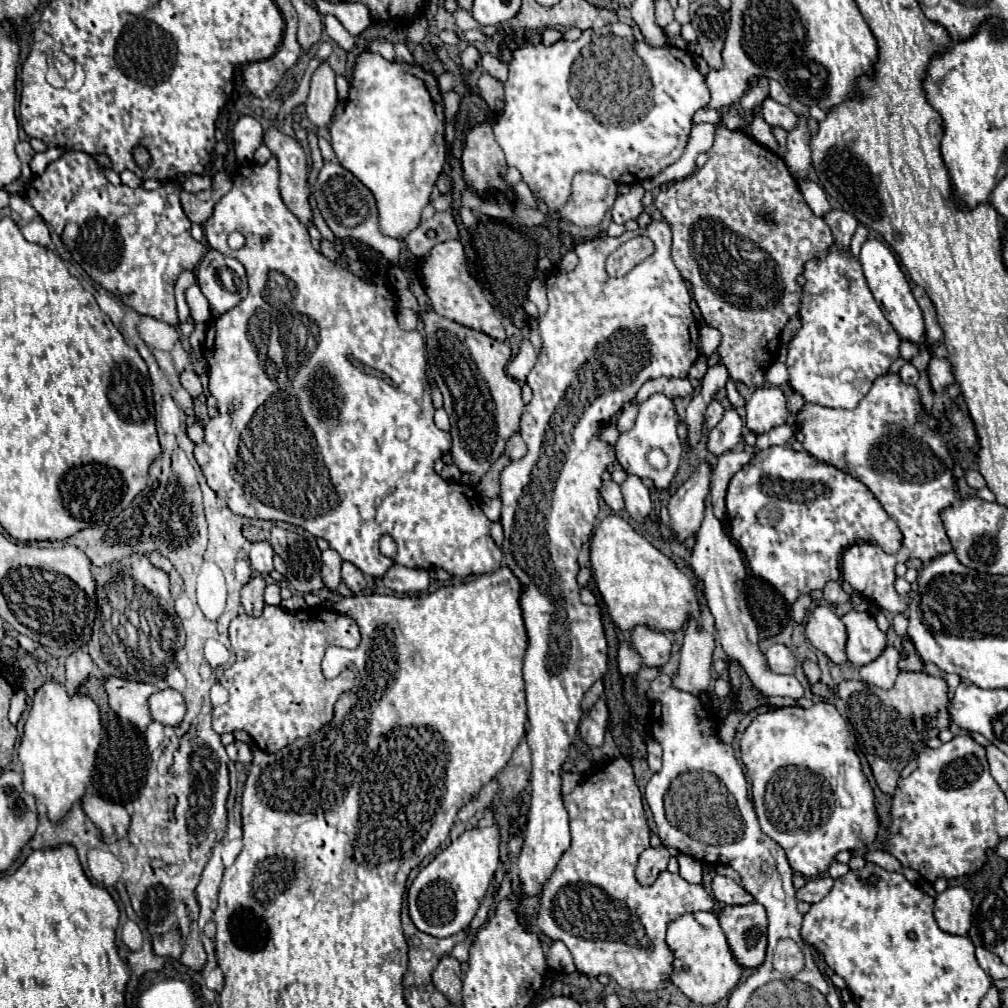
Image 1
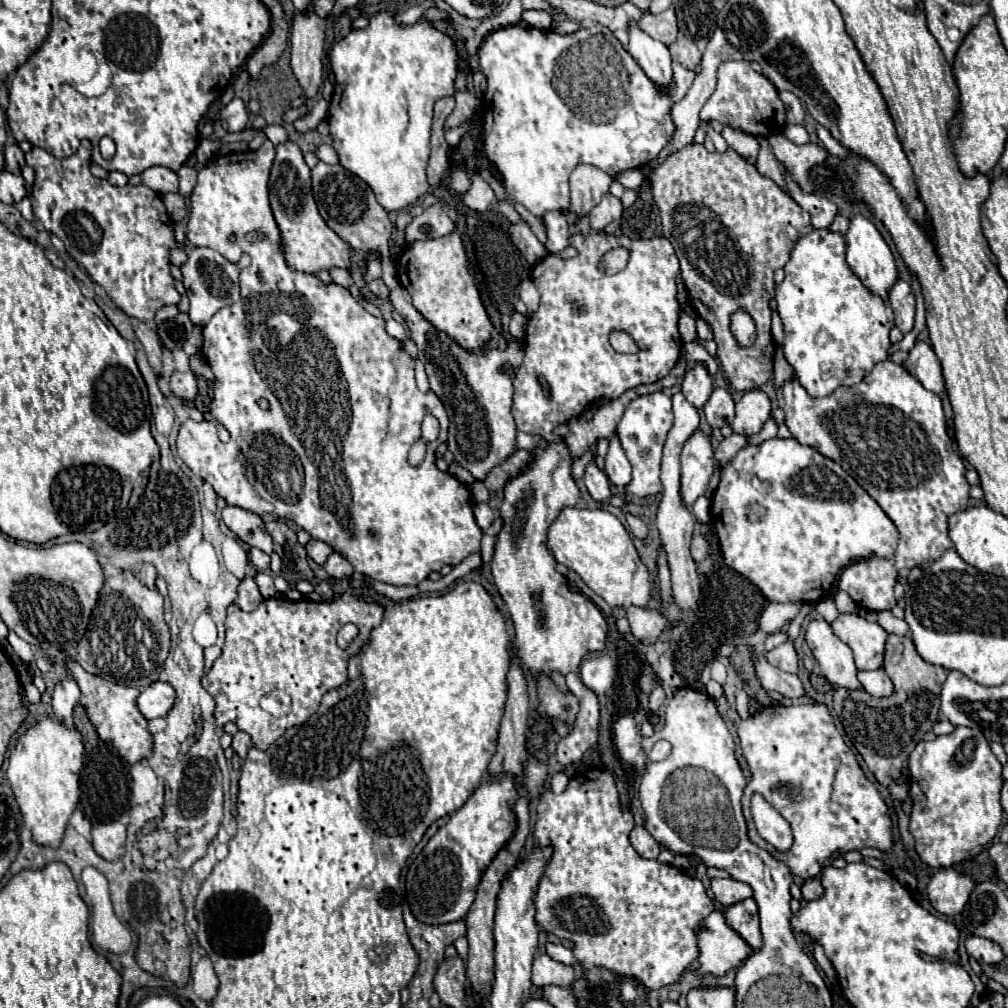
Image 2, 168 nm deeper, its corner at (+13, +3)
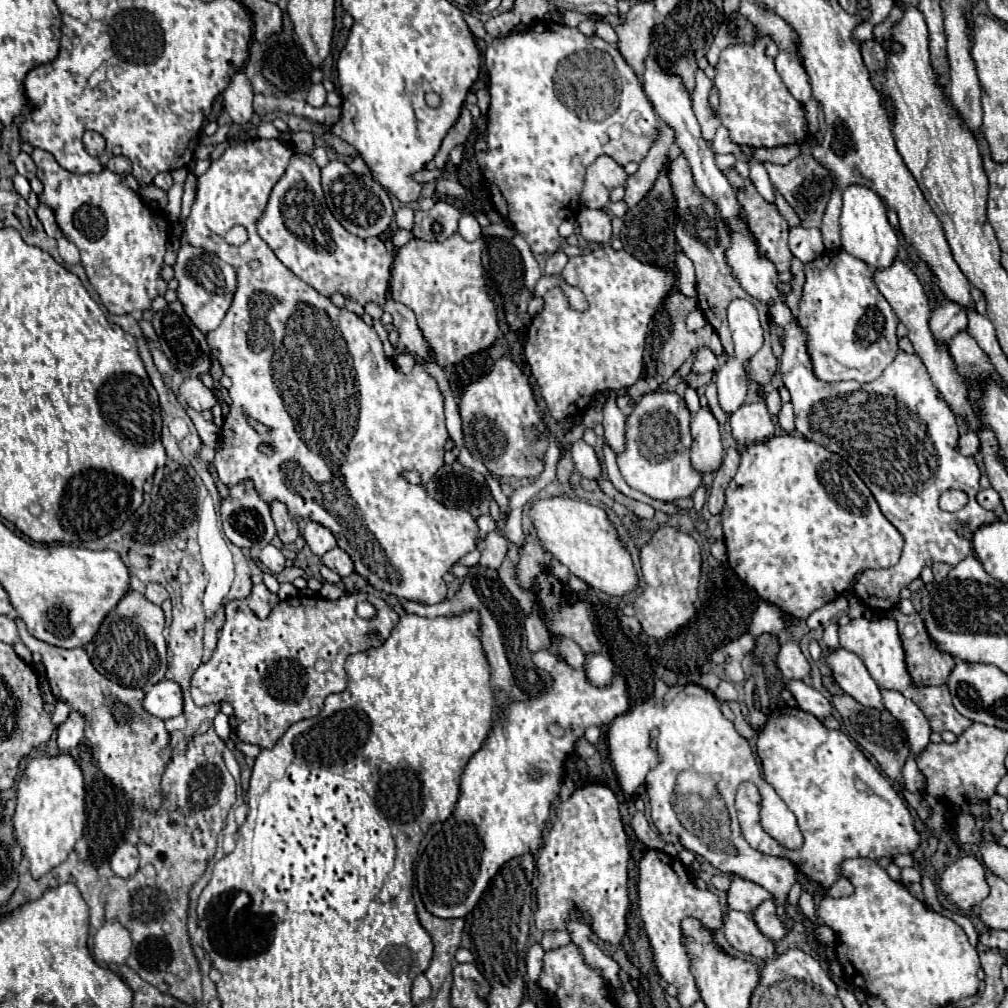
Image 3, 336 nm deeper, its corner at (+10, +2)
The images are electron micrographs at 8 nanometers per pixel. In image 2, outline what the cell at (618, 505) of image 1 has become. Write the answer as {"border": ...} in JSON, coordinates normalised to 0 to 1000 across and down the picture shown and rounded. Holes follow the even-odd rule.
{"border":[[[585,457],[581,461],[579,479],[581,479],[581,485],[583,485],[583,489],[587,491],[589,497],[603,497],[605,495],[605,479],[603,479],[603,473],[591,461],[591,457]]]}

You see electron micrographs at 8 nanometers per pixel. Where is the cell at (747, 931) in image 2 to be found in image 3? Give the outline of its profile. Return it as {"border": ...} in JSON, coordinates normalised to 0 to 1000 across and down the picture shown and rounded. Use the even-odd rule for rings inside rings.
{"border":[[[767,893],[755,895],[755,899],[751,899],[751,903],[745,905],[745,911],[751,915],[751,921],[755,923],[755,927],[759,927],[767,935],[775,933],[783,925],[783,921],[773,915],[773,911],[769,907]]]}

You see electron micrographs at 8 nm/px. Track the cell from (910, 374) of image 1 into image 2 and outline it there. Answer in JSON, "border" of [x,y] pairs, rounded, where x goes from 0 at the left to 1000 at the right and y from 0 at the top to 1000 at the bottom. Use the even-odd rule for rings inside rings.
{"border":[[[911,338],[903,348],[901,358],[897,360],[901,370],[905,370],[921,388],[929,390],[931,394],[938,392],[938,382],[935,374],[935,362],[929,354],[927,346],[919,338]]]}

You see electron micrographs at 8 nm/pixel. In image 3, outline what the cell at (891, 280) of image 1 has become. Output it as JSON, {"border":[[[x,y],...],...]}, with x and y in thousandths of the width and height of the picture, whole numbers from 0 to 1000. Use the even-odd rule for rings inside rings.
{"border":[[[842,185],[836,190],[836,212],[834,212],[834,246],[848,256],[854,256],[868,268],[882,266],[892,248],[892,236],[878,214],[876,198],[858,185]]]}

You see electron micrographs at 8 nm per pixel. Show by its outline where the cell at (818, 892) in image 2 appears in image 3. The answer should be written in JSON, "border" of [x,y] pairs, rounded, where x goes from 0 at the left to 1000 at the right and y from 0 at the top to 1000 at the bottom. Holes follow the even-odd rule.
{"border":[[[832,871],[824,881],[818,883],[818,889],[822,889],[822,891],[842,889],[842,887],[846,887],[846,879],[844,879],[844,875],[840,871]]]}

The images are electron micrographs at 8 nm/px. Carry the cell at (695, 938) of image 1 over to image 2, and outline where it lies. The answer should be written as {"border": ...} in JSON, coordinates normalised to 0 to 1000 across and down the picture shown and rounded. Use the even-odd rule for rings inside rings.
{"border":[[[710,902],[696,916],[692,924],[692,965],[694,967],[718,967],[722,961],[732,959],[744,949],[746,939],[720,916],[718,904]]]}

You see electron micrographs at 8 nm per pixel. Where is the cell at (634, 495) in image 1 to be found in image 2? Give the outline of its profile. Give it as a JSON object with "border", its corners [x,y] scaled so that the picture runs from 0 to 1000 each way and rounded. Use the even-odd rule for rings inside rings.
{"border":[[[607,432],[603,436],[603,439],[605,439],[605,443],[603,443],[603,449],[599,453],[599,467],[607,479],[619,483],[625,477],[625,469],[627,469],[625,457],[617,445],[613,432]]]}

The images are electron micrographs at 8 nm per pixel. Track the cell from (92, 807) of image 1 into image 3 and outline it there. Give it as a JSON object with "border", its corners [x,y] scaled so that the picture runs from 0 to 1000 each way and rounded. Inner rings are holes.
{"border":[[[122,835],[120,839],[116,839],[116,843],[108,849],[108,857],[112,861],[112,865],[116,869],[122,869],[122,871],[128,871],[136,865],[138,861],[138,845],[136,841],[130,837],[130,835]]]}

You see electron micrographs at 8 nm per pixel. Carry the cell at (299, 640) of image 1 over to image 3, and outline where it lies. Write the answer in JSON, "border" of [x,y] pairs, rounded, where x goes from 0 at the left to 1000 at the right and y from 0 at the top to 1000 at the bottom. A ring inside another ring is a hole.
{"border":[[[362,587],[340,591],[336,595],[320,595],[316,591],[297,589],[277,597],[263,615],[251,609],[251,605],[245,601],[245,595],[225,597],[223,621],[217,627],[213,649],[207,657],[199,659],[189,673],[191,696],[195,700],[211,696],[229,698],[237,716],[237,734],[255,738],[257,742],[271,742],[289,718],[314,710],[320,704],[320,696],[326,688],[340,687],[344,683],[344,669],[340,663],[344,651],[352,647],[362,647],[370,641],[378,641],[394,615],[396,609],[380,593]],[[360,595],[374,601],[376,609],[372,615],[358,615],[352,609],[354,597]]]}

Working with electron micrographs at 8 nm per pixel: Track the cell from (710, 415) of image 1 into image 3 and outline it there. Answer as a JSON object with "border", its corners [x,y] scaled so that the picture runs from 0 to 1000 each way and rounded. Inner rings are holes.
{"border":[[[695,345],[695,347],[689,349],[689,357],[688,357],[686,369],[689,369],[689,371],[699,371],[699,369],[709,367],[709,363],[711,363],[709,351],[707,351],[703,345]]]}

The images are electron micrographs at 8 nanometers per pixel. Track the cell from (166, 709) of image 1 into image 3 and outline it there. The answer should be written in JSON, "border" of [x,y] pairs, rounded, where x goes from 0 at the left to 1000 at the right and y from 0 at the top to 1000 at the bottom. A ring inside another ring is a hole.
{"border":[[[170,675],[156,677],[144,688],[144,704],[148,704],[148,708],[152,708],[160,714],[178,710],[182,706],[182,692],[180,692],[178,679],[170,677]]]}

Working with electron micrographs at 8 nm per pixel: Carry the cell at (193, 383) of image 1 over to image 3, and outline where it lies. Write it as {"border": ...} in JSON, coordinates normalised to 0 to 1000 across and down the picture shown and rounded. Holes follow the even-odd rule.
{"border":[[[186,375],[186,377],[182,377],[182,381],[178,383],[178,395],[184,397],[195,409],[209,407],[213,403],[213,399],[215,399],[213,393],[211,393],[211,389],[197,375]]]}

